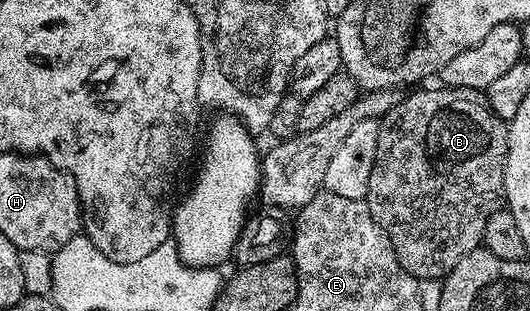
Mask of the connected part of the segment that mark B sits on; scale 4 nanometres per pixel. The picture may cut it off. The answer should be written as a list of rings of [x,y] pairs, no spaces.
[[[449,86],[449,87],[446,87],[446,88],[438,88],[438,89],[439,89],[439,90],[419,90],[419,89],[416,89],[416,90],[415,90],[415,91],[414,91],[414,92],[411,92],[411,93],[415,93],[415,92],[416,92],[416,94],[411,94],[411,95],[409,95],[409,96],[408,96],[408,98],[407,98],[407,95],[406,95],[406,97],[404,97],[404,98],[403,98],[403,99],[402,99],[402,100],[400,100],[400,102],[398,102],[398,103],[397,103],[397,105],[396,105],[396,106],[395,106],[395,107],[394,107],[394,108],[392,108],[392,109],[391,109],[391,111],[389,111],[389,113],[388,113],[388,114],[384,114],[384,115],[382,115],[382,118],[381,118],[381,121],[380,121],[380,122],[379,122],[379,139],[378,139],[378,140],[377,140],[377,160],[376,160],[376,161],[375,161],[375,163],[374,163],[374,164],[373,164],[373,172],[372,172],[372,173],[371,173],[371,175],[370,175],[370,176],[369,176],[369,188],[368,188],[368,189],[367,189],[367,196],[366,196],[366,199],[365,199],[365,201],[366,201],[366,204],[367,204],[367,207],[368,207],[368,208],[369,208],[369,212],[370,212],[370,213],[371,213],[371,215],[372,215],[372,216],[373,216],[373,220],[374,220],[374,221],[375,221],[375,223],[377,223],[377,224],[378,224],[378,225],[379,225],[379,228],[380,228],[380,230],[382,230],[382,232],[383,232],[383,234],[384,234],[384,235],[385,235],[385,236],[386,236],[386,238],[387,238],[387,239],[388,239],[388,240],[389,240],[389,244],[390,244],[390,245],[391,245],[391,247],[392,247],[392,248],[393,248],[393,252],[394,252],[394,253],[395,253],[395,255],[396,255],[396,256],[397,256],[397,260],[401,260],[401,266],[402,266],[402,267],[403,267],[403,268],[405,268],[405,270],[406,270],[406,271],[407,271],[407,272],[409,272],[409,274],[410,274],[410,275],[413,275],[413,276],[414,276],[414,278],[417,278],[417,279],[419,279],[419,280],[420,280],[420,281],[422,281],[422,280],[441,280],[441,279],[443,279],[443,278],[445,278],[445,277],[446,277],[446,276],[447,276],[447,274],[448,274],[448,272],[450,272],[450,271],[452,271],[452,270],[453,270],[453,268],[457,268],[457,264],[461,264],[461,260],[462,260],[462,259],[463,259],[463,258],[464,258],[464,257],[465,257],[465,256],[469,256],[469,252],[473,252],[473,251],[474,251],[474,250],[477,250],[477,249],[480,249],[480,246],[481,246],[481,243],[482,243],[482,241],[483,241],[483,233],[484,233],[484,232],[485,232],[485,224],[486,224],[486,223],[487,223],[487,221],[488,221],[488,220],[489,220],[489,216],[493,216],[493,212],[497,212],[497,211],[498,211],[498,210],[499,210],[499,209],[501,209],[501,203],[502,203],[502,202],[503,202],[503,201],[504,201],[504,198],[505,198],[505,195],[504,195],[504,193],[503,193],[503,185],[504,185],[504,184],[505,184],[505,164],[506,164],[506,163],[507,163],[507,132],[508,132],[508,129],[509,129],[509,126],[508,126],[508,123],[505,123],[505,122],[502,122],[502,121],[501,121],[501,120],[500,120],[500,118],[499,118],[499,117],[497,117],[497,116],[496,116],[496,114],[495,114],[495,113],[494,113],[494,112],[492,112],[492,110],[491,110],[491,105],[489,105],[489,103],[487,103],[487,100],[486,100],[486,97],[485,97],[485,94],[484,94],[484,91],[482,91],[482,90],[466,90],[466,89],[465,89],[465,88],[453,88],[453,87],[452,87],[452,86]]]

